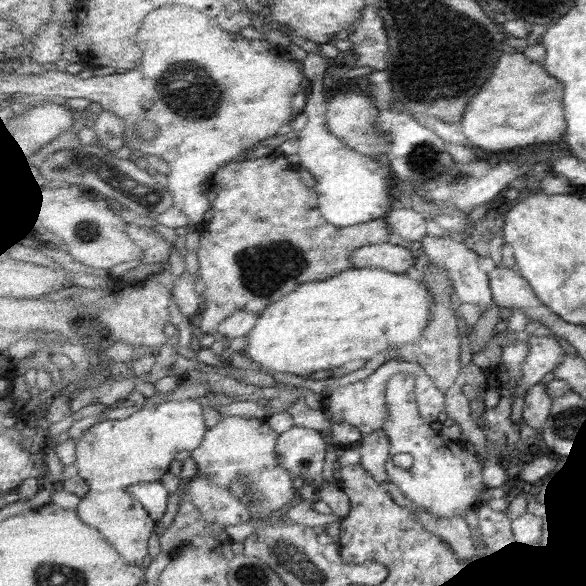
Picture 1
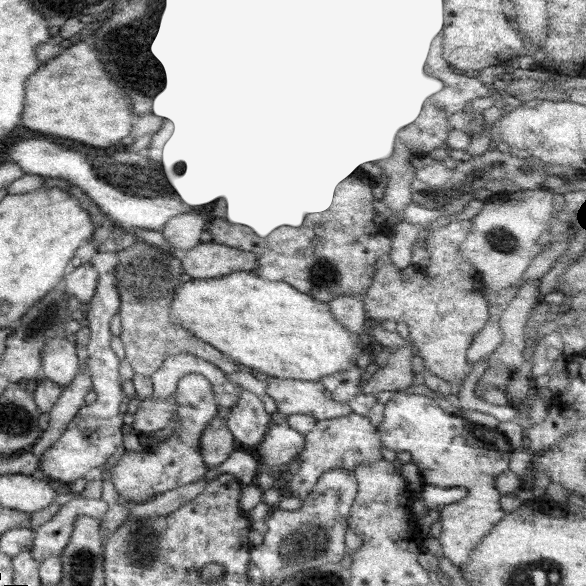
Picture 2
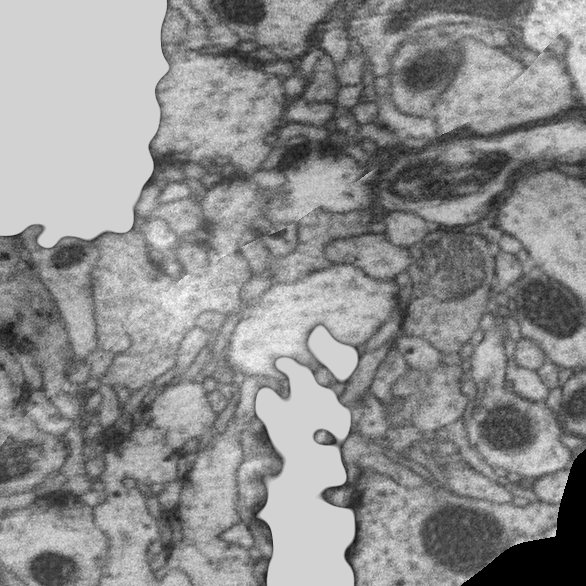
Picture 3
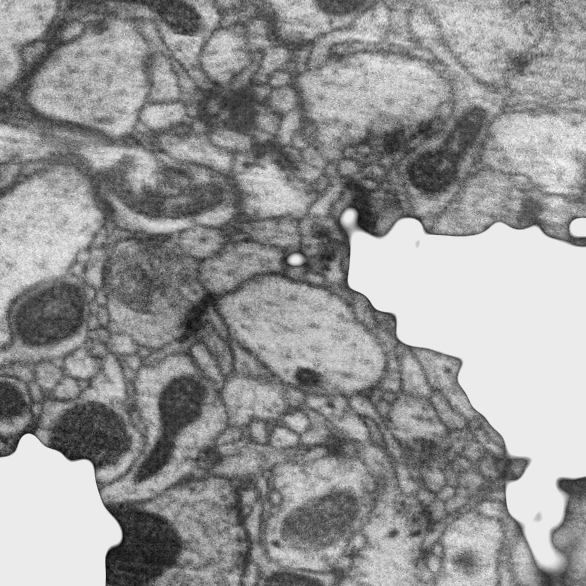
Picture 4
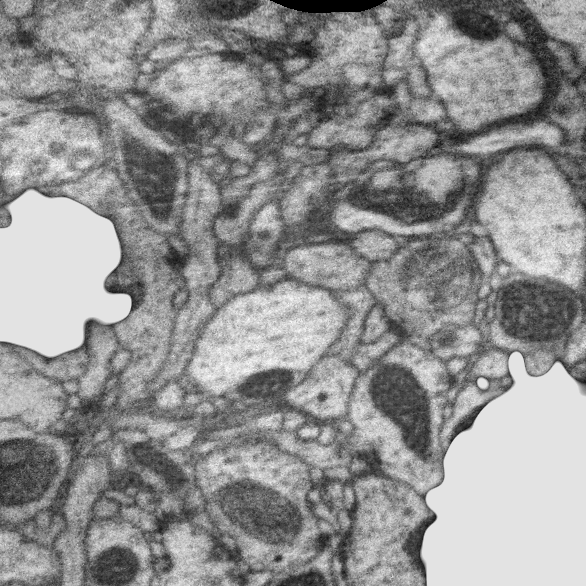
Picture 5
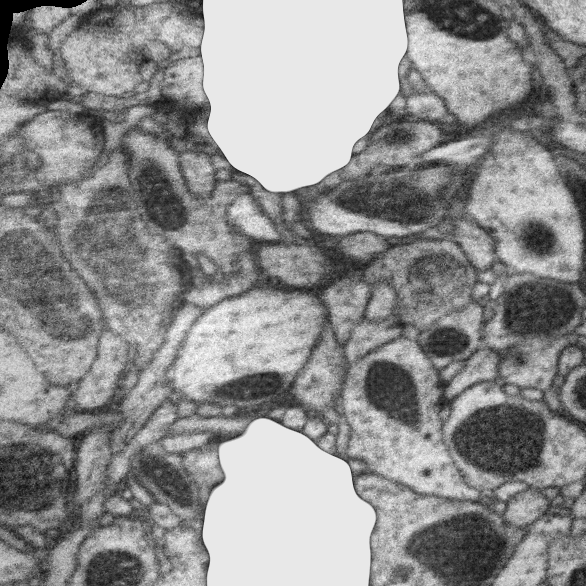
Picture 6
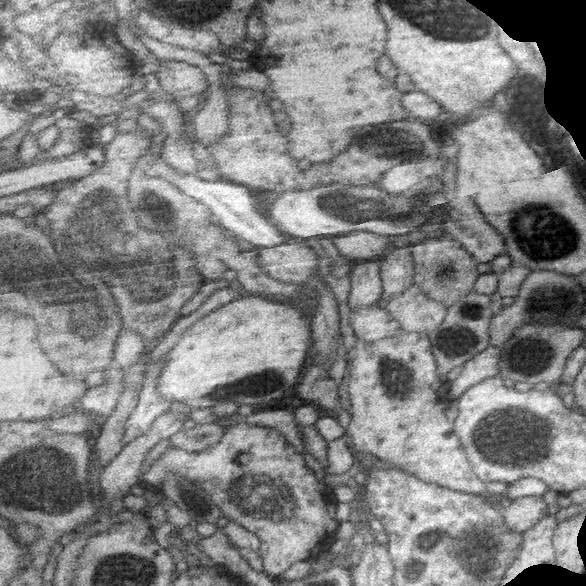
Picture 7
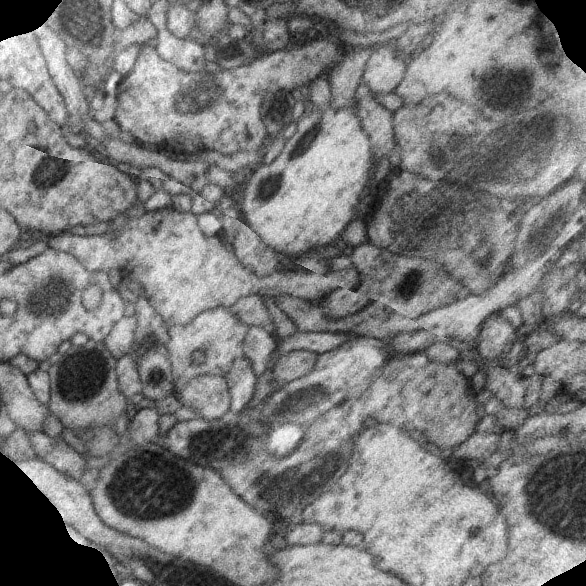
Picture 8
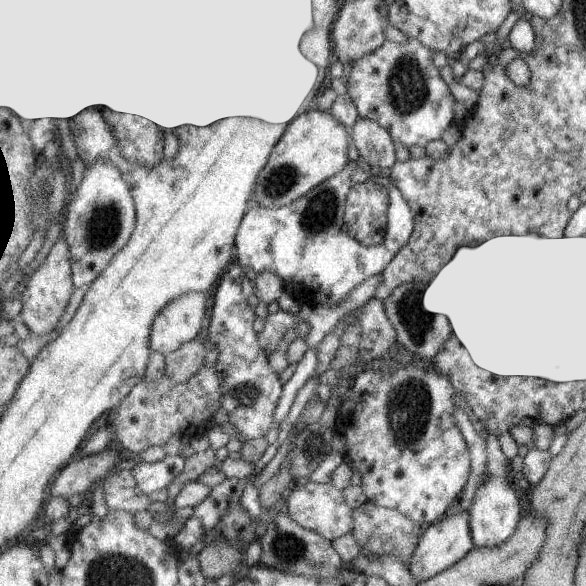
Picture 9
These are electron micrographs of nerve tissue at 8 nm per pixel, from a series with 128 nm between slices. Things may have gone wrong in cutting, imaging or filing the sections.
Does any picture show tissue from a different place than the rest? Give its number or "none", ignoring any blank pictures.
9

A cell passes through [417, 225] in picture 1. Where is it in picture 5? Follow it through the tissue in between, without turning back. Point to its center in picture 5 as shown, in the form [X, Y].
[376, 246]

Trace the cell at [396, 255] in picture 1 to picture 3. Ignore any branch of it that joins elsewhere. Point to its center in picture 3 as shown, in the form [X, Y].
[374, 255]

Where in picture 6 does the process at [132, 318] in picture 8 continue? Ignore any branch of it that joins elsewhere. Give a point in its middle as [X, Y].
[484, 365]

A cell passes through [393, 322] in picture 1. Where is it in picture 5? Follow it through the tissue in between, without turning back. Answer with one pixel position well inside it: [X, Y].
[266, 341]

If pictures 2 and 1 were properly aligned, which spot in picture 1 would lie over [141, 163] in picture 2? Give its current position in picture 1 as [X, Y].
[444, 163]

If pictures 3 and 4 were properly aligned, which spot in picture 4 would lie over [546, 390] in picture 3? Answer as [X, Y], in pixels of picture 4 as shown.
[50, 398]

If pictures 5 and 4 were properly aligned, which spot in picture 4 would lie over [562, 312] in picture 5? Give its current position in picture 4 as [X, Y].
[23, 312]

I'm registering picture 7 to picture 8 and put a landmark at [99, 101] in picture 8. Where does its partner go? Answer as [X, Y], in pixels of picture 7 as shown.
[344, 551]

